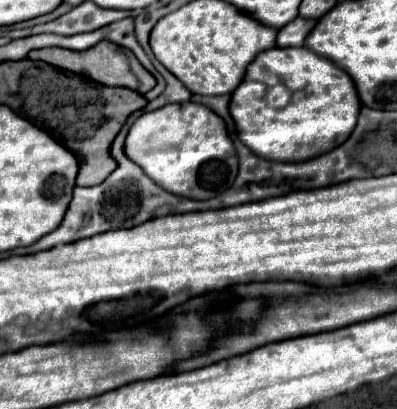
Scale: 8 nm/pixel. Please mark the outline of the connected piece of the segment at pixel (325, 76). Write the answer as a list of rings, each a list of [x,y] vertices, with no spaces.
[[[273,47],[259,53],[229,103],[239,139],[259,157],[283,163],[307,161],[341,145],[357,123],[359,107],[351,77],[305,47]]]

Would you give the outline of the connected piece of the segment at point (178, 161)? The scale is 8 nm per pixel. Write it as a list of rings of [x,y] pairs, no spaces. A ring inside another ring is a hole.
[[[173,103],[157,111],[143,113],[129,129],[125,155],[167,193],[205,201],[225,193],[237,177],[237,155],[227,137],[225,123],[205,105]]]

